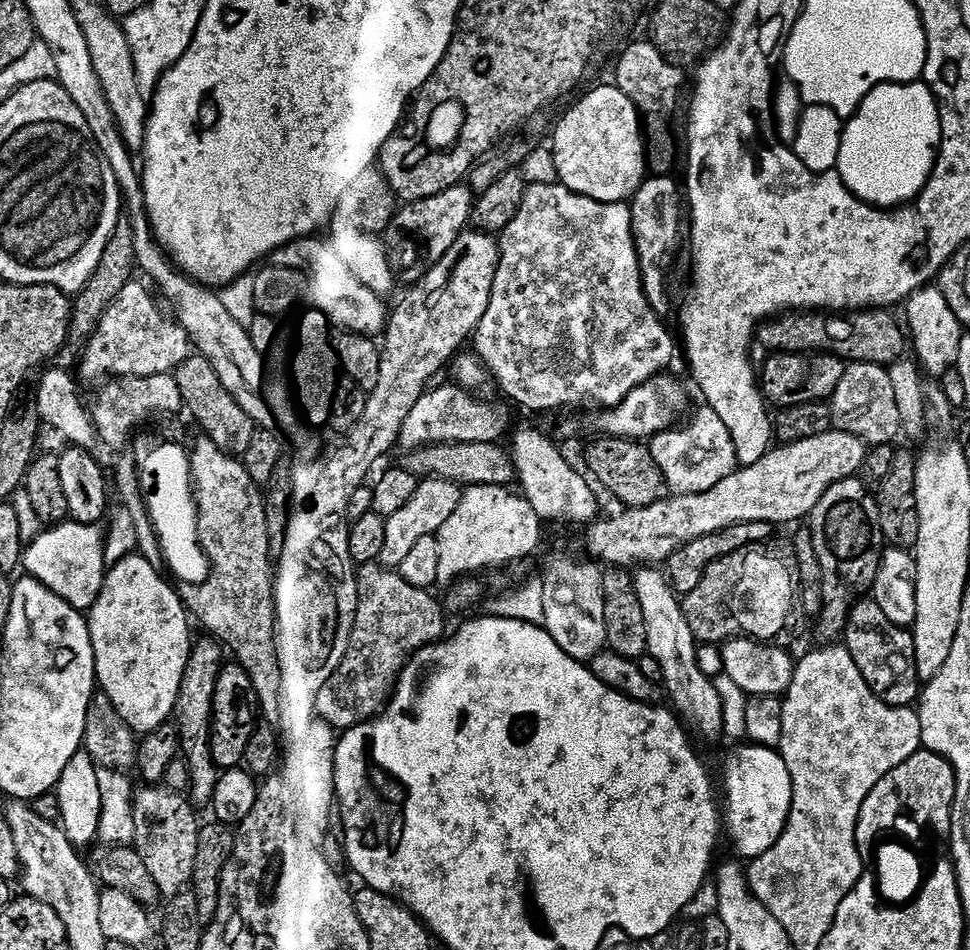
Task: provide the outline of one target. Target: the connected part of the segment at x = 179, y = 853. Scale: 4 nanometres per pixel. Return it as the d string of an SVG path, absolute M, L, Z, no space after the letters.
M144 786L132 800L132 821L136 827L134 847L142 862L154 878L161 893L176 894L179 888L189 887L196 870L198 854L198 824L195 824L197 809L187 795L179 796L165 786Z

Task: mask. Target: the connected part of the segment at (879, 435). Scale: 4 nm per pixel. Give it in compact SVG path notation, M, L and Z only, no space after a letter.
M849 363L842 374L842 382L838 382L838 390L834 390L831 398L832 427L846 434L856 435L868 446L891 444L896 435L901 435L902 425L898 414L898 398L894 396L894 386L890 382L888 368L879 364Z

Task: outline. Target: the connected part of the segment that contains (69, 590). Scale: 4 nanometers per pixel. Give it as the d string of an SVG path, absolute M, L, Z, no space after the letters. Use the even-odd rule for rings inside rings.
M65 522L59 526L49 527L23 549L22 552L22 568L27 575L35 578L38 582L42 582L42 586L49 588L58 598L62 598L72 608L87 610L92 607L96 601L97 594L103 584L106 575L105 569L100 567L104 564L104 541L97 538L93 542L92 548L96 552L88 552L88 540L83 536L83 531L78 530L77 525L71 522ZM83 564L98 564L101 568L80 568Z

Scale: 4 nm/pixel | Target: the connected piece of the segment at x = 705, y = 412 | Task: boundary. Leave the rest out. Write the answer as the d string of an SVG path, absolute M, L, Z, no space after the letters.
M701 406L696 417L685 428L680 427L673 426L650 440L652 457L658 462L673 493L688 495L708 491L737 470L734 438L730 436L730 430L726 430L726 422L722 422L712 408Z

